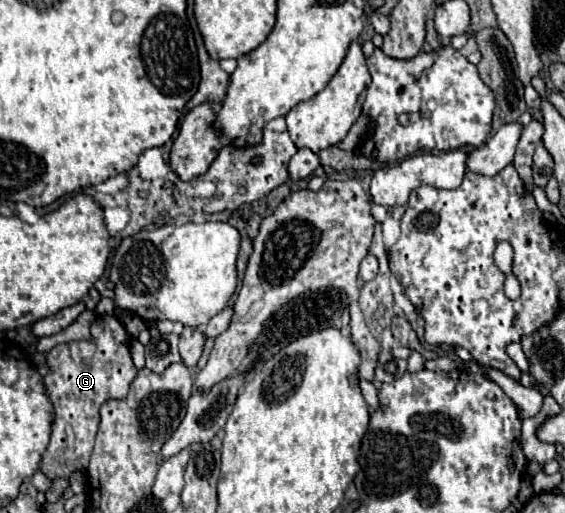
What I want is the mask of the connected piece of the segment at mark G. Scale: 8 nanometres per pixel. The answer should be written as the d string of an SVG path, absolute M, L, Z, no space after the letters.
M107 316L107 324L103 318L95 320L91 326L91 340L59 344L47 352L47 366L51 372L45 376L45 392L55 406L55 420L49 448L41 460L41 472L49 480L69 478L73 472L89 466L101 404L125 398L137 376L127 344L129 334L125 326L115 316Z

